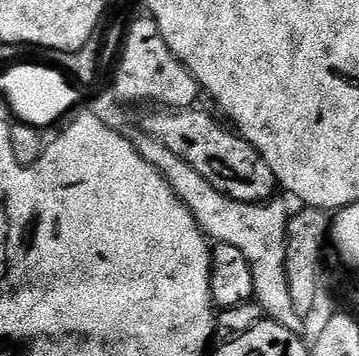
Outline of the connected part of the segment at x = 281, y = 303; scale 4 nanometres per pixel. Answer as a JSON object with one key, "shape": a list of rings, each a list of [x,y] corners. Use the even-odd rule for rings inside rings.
{"shape":[[[139,125],[123,127],[122,133],[130,140],[138,156],[146,160],[146,164],[158,168],[158,172],[168,181],[170,188],[174,188],[182,204],[186,204],[186,208],[192,213],[205,236],[213,243],[225,242],[234,245],[243,256],[246,256],[253,274],[254,300],[261,311],[271,321],[290,328],[290,332],[303,335],[306,322],[305,319],[294,316],[290,288],[287,287],[287,226],[290,214],[289,211],[284,211],[283,204],[276,202],[277,200],[265,203],[234,200],[218,192],[218,188],[214,188],[214,184],[206,180],[206,176],[198,176],[198,172],[194,172],[194,168],[190,168],[186,160],[182,160],[175,152],[170,152],[166,144],[154,140],[154,136],[140,129]]]}

